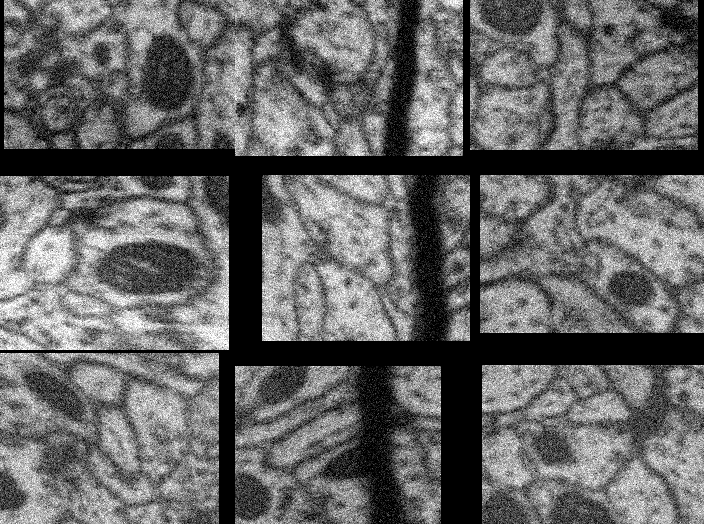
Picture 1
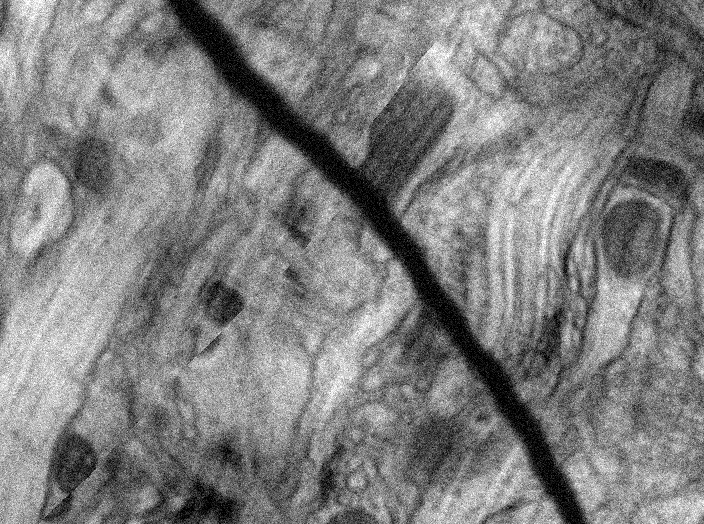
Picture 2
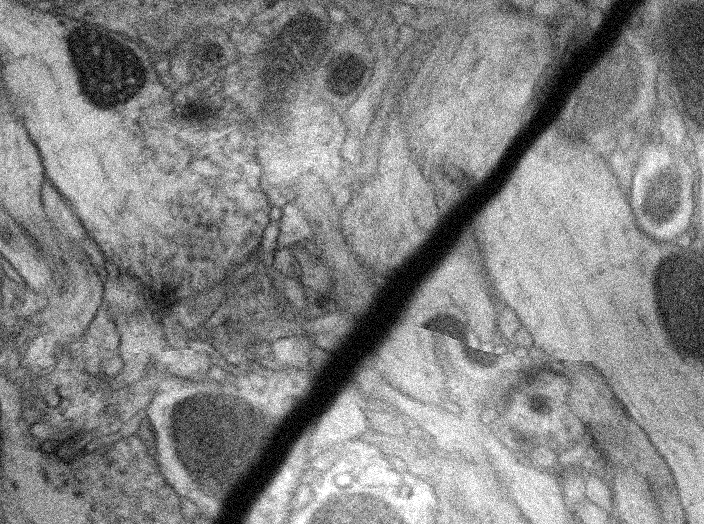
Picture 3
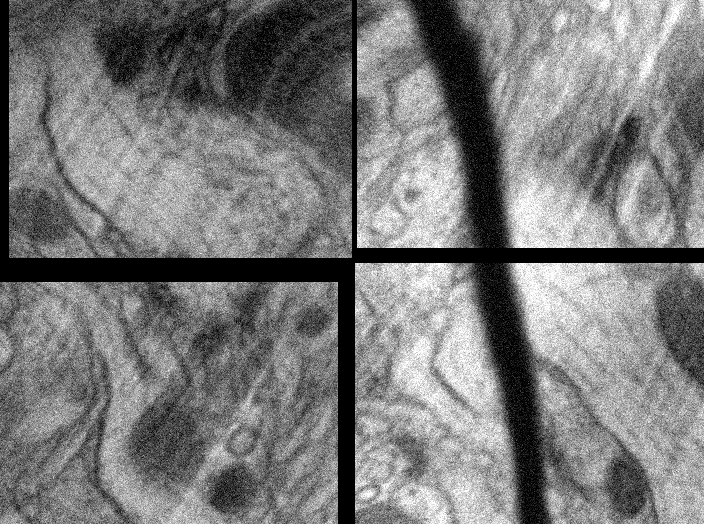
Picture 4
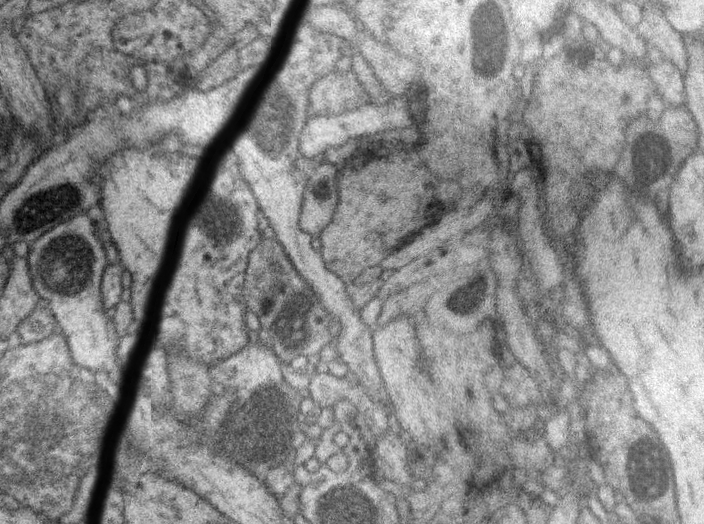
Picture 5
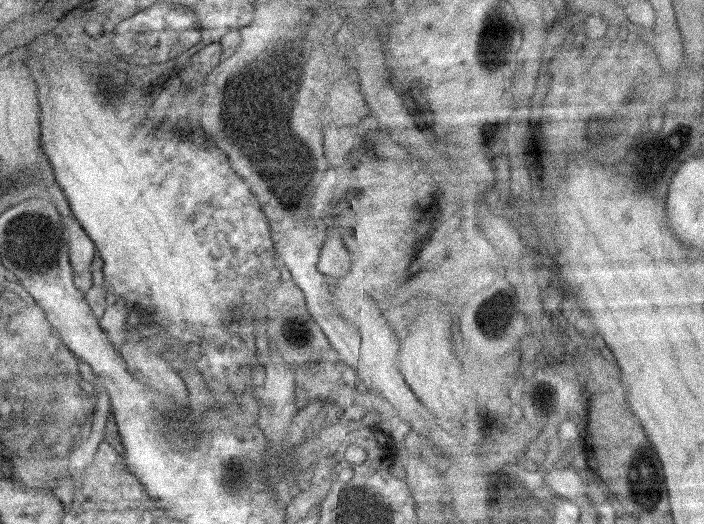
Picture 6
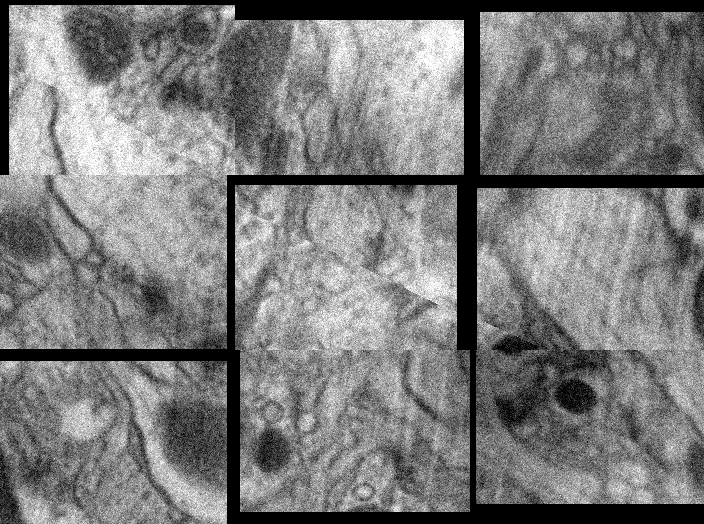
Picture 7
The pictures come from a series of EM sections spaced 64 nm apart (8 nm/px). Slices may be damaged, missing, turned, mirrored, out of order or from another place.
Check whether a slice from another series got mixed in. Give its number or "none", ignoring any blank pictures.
1

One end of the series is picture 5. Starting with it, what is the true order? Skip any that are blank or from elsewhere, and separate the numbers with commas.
5, 2, 6, 4, 7, 3

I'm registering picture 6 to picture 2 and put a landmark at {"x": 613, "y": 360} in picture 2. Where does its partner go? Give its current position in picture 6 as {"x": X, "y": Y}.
{"x": 68, "y": 349}

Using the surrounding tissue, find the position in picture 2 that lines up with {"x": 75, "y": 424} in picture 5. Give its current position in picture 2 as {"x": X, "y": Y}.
{"x": 623, "y": 415}

